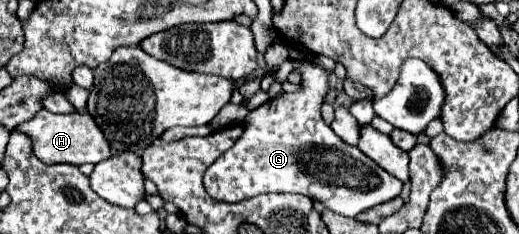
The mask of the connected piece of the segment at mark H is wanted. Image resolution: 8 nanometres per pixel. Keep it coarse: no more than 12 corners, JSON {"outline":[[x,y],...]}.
{"outline":[[39,110],[21,124],[45,164],[111,156],[87,112]]}

